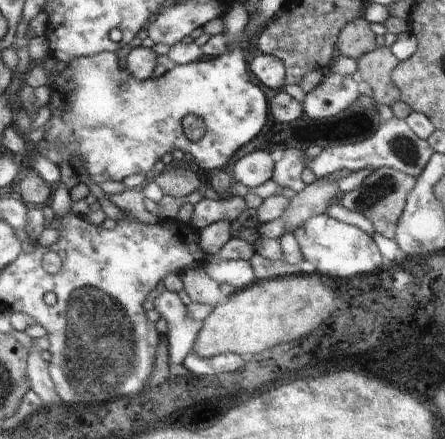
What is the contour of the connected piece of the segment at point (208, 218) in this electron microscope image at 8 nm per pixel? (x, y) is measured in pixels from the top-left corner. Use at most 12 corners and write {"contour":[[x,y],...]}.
{"contour":[[202,198],[189,223],[199,231],[228,219],[234,225],[245,201]]}

